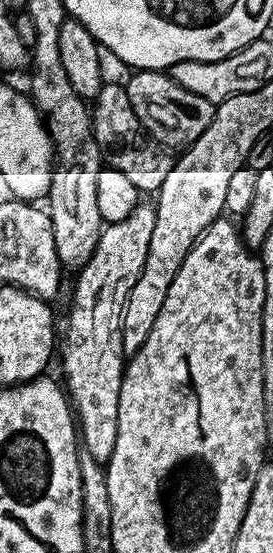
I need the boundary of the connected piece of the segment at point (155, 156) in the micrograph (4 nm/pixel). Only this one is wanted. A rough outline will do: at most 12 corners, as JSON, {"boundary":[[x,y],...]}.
{"boundary":[[102,83],[91,115],[102,161],[158,192],[175,156],[141,125],[124,83]]}

